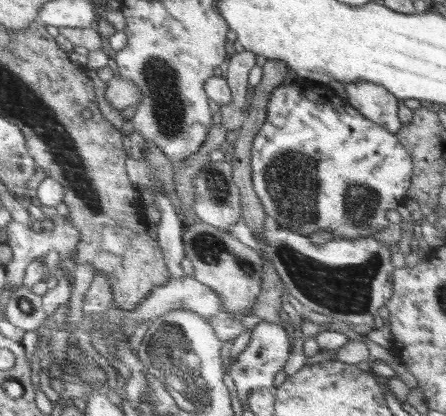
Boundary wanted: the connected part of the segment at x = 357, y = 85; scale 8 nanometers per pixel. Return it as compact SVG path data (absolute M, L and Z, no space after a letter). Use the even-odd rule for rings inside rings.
M358 79L346 83L345 89L347 100L359 113L390 132L401 130L398 120L401 100L383 86Z

